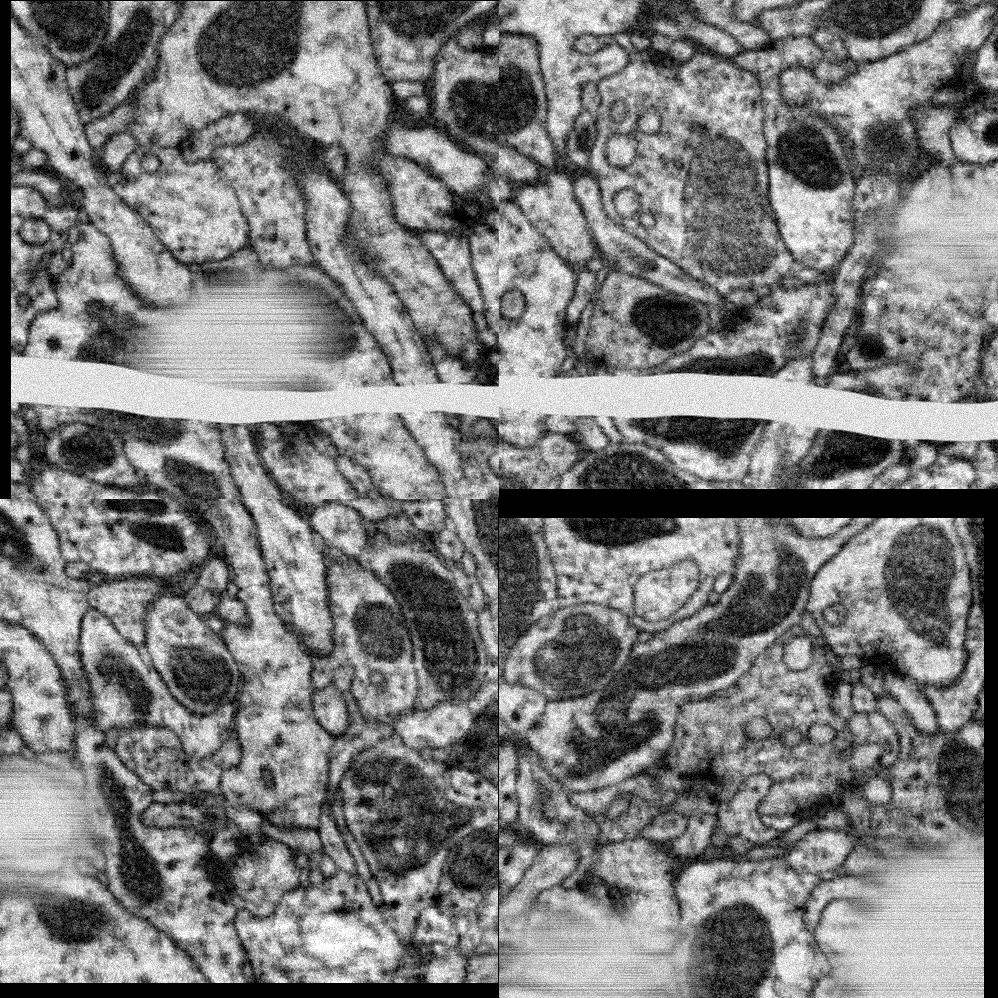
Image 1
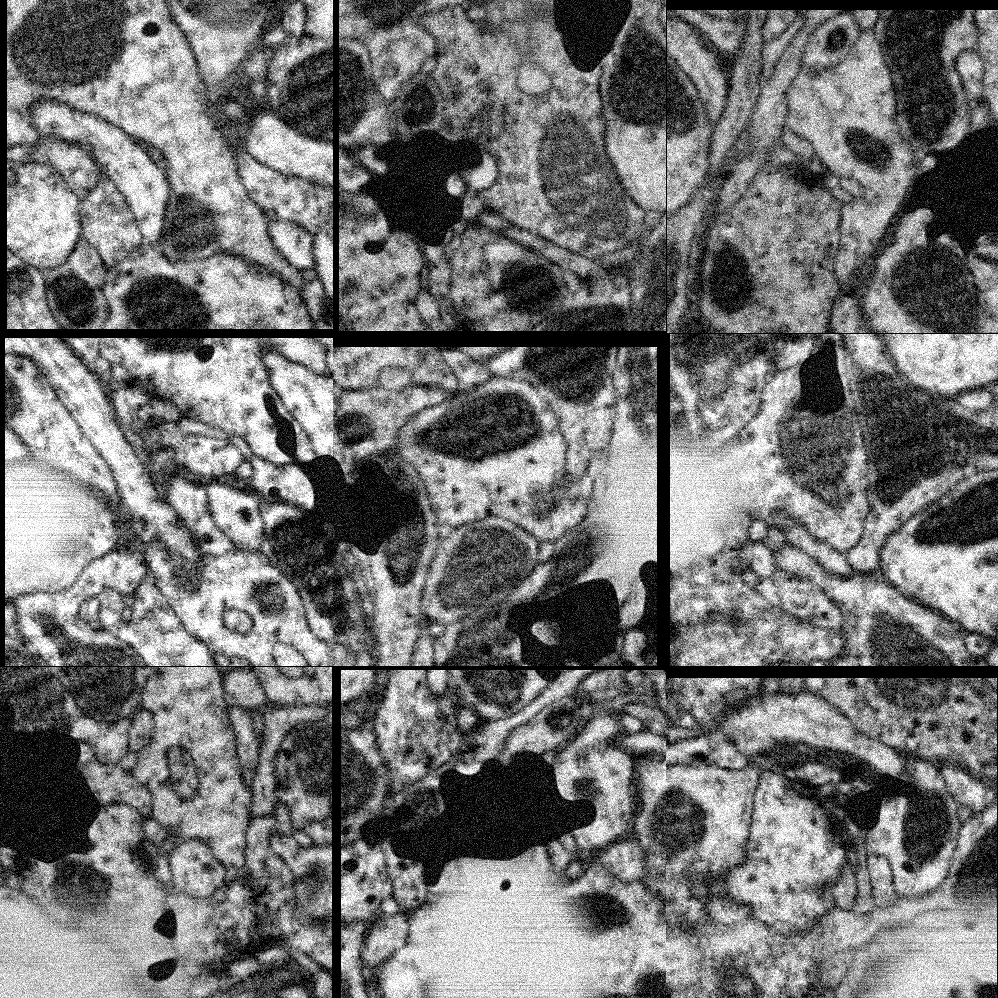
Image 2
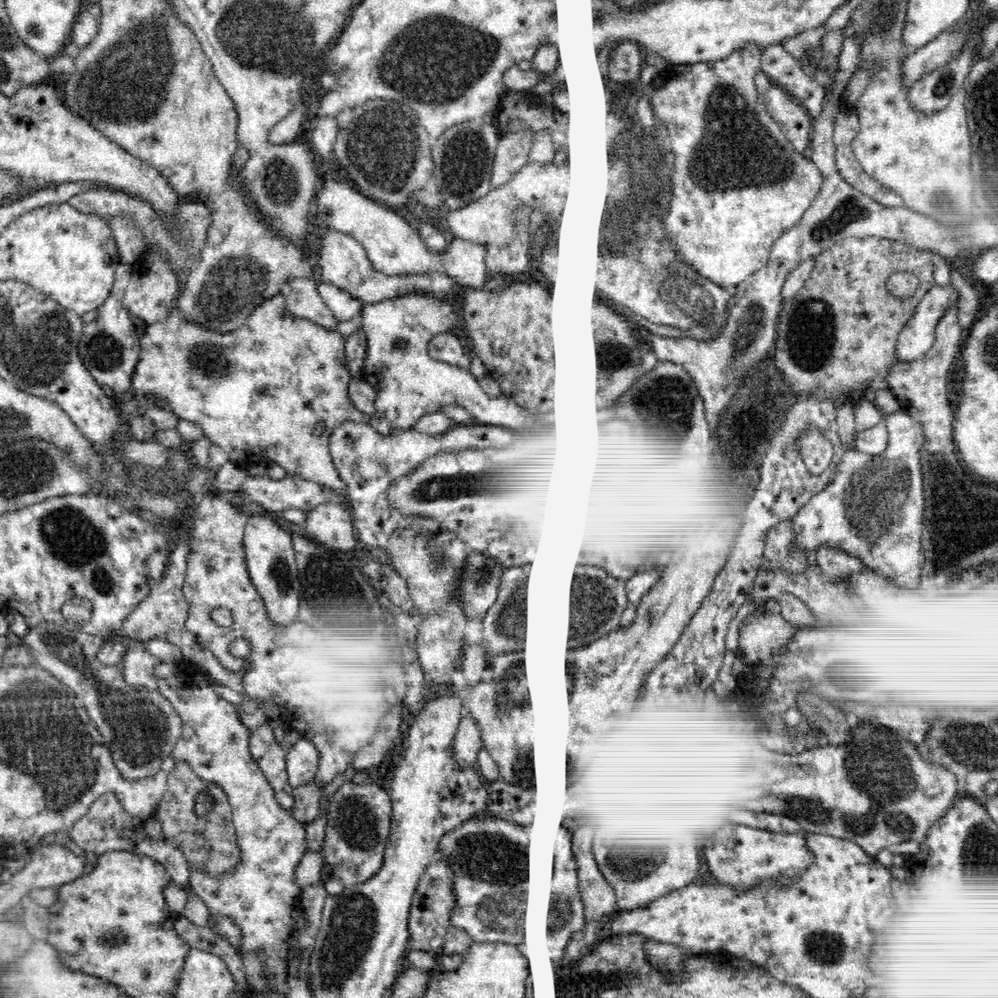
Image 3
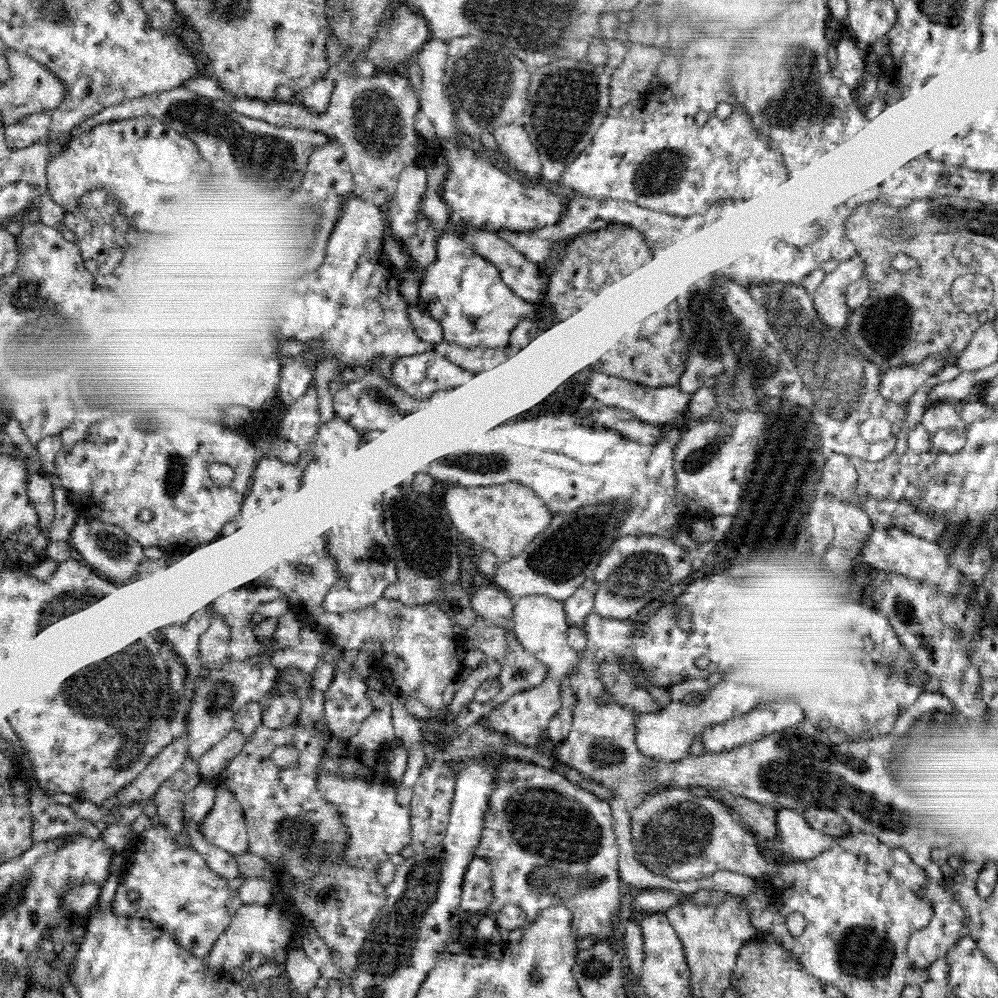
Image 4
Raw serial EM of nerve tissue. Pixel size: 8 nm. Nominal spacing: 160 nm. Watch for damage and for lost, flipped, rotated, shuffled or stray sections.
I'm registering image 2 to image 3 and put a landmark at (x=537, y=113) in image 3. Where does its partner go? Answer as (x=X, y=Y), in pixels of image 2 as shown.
(x=484, y=51)

